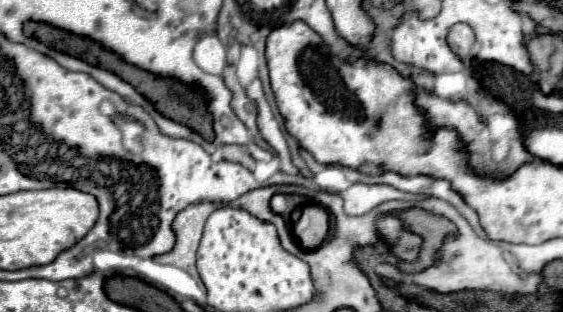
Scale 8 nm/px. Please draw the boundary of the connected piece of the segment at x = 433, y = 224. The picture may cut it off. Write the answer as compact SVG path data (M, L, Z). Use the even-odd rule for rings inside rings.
M418 208L404 212L402 220L410 230L424 236L422 252L418 258L418 268L422 270L430 266L430 262L434 262L434 254L438 254L438 246L442 246L442 238L448 238L450 234L454 234L454 224L442 216L434 216Z

